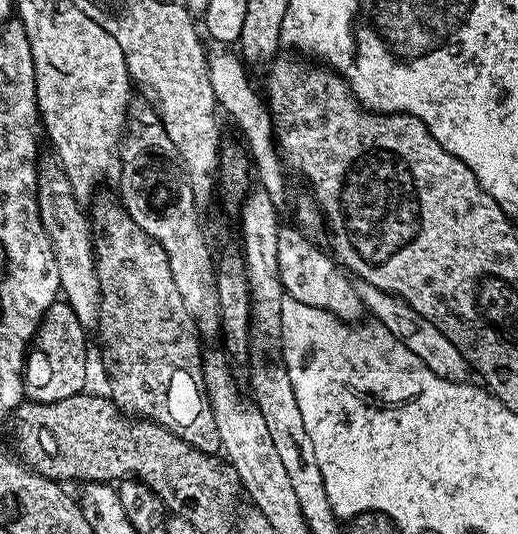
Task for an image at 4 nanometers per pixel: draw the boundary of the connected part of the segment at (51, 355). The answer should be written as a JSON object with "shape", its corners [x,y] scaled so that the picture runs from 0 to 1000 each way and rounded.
{"shape":[[[125,562],[102,566],[93,584],[81,594],[81,609],[66,629],[56,650],[46,687],[46,738],[60,753],[106,753],[131,749],[131,742],[147,742],[168,728],[166,723],[166,629],[168,616],[160,614],[147,596],[145,584]]]}

